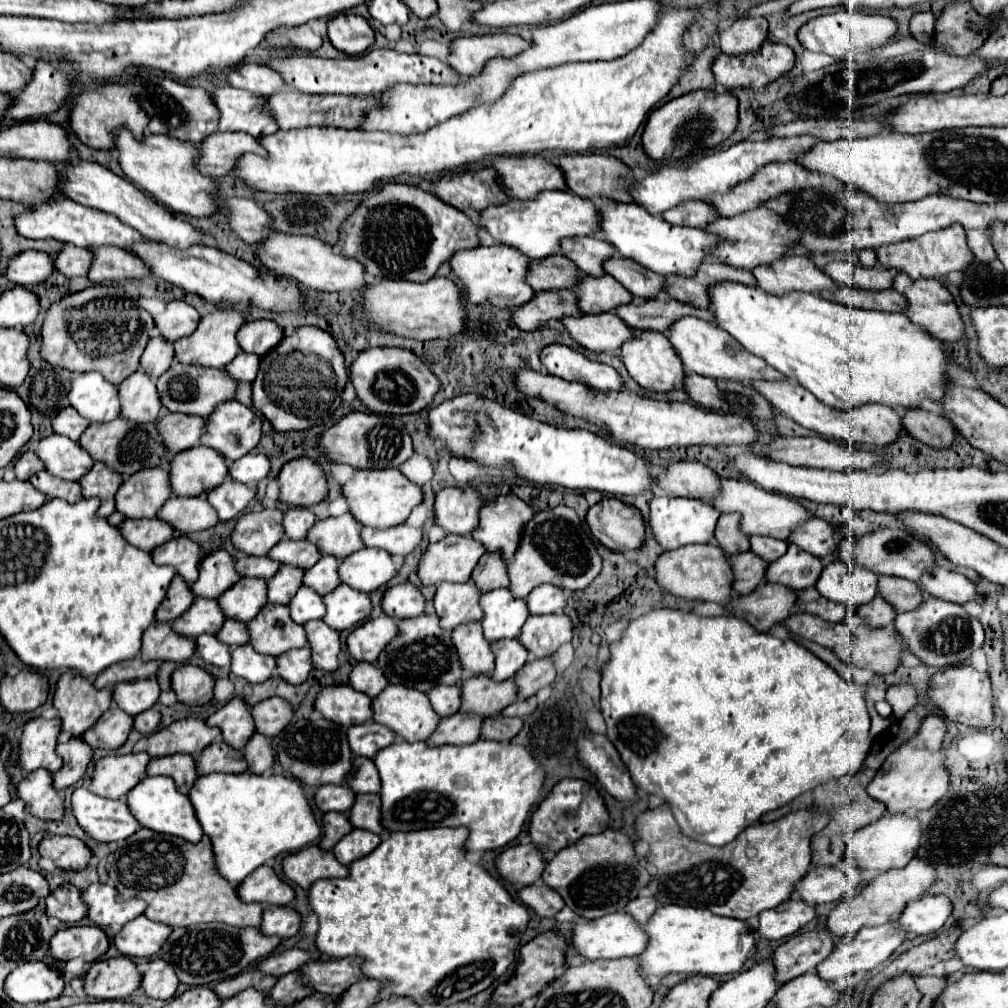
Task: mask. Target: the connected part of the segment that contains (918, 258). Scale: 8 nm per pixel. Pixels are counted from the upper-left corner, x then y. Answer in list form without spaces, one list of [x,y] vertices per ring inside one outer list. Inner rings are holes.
[[[952,224],[950,228],[944,228],[938,232],[928,232],[914,240],[904,240],[898,244],[882,246],[876,250],[876,256],[884,268],[894,268],[898,272],[906,272],[912,280],[918,280],[918,278],[938,278],[940,280],[954,270],[966,270],[974,260],[972,250],[966,244],[966,232],[960,224]]]

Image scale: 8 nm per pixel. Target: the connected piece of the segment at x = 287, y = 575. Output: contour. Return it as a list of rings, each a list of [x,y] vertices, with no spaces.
[[[280,566],[280,572],[272,576],[272,580],[266,580],[268,586],[268,602],[272,604],[288,604],[292,596],[302,586],[304,570],[292,568],[292,566]]]

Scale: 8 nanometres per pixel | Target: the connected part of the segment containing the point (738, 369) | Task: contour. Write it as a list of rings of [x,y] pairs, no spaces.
[[[680,318],[676,324],[672,324],[668,332],[668,340],[672,342],[674,350],[678,352],[680,360],[686,366],[688,374],[700,374],[708,378],[718,380],[736,380],[742,384],[754,382],[754,380],[784,380],[776,368],[760,360],[758,356],[752,356],[746,348],[740,350],[740,342],[736,342],[728,332],[724,332],[720,326],[704,322],[700,318]]]

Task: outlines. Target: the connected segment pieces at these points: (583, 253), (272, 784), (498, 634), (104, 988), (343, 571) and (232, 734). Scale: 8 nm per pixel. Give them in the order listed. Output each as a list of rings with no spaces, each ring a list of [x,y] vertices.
[[[586,236],[586,238],[568,238],[562,242],[564,256],[568,256],[584,274],[588,276],[604,276],[602,262],[608,260],[608,256],[616,254],[616,248],[602,240],[600,236]]]
[[[208,774],[196,778],[188,798],[204,834],[212,840],[216,872],[238,886],[266,860],[304,848],[320,838],[320,826],[304,798],[302,784],[274,774]]]
[[[508,588],[484,592],[480,596],[480,606],[484,612],[480,624],[484,630],[484,638],[490,642],[516,638],[526,618],[530,616],[526,602],[514,598]]]
[[[130,958],[98,960],[84,974],[84,992],[96,1000],[126,998],[140,988],[140,972]]]
[[[362,548],[360,552],[344,558],[338,566],[340,582],[360,592],[372,592],[388,584],[396,572],[396,562],[380,548]]]
[[[232,698],[226,706],[216,710],[208,720],[208,726],[216,726],[222,732],[222,738],[228,746],[242,750],[248,738],[254,734],[254,720],[242,698]]]

